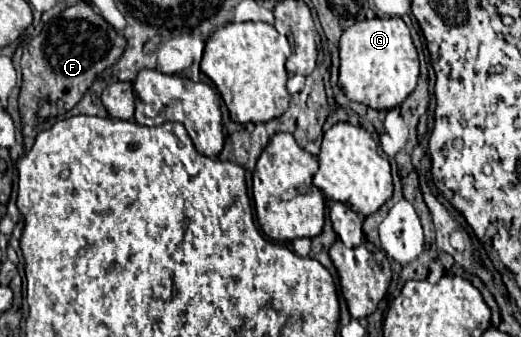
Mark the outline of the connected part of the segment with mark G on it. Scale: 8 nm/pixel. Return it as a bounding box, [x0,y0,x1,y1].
[339,17,419,111]

